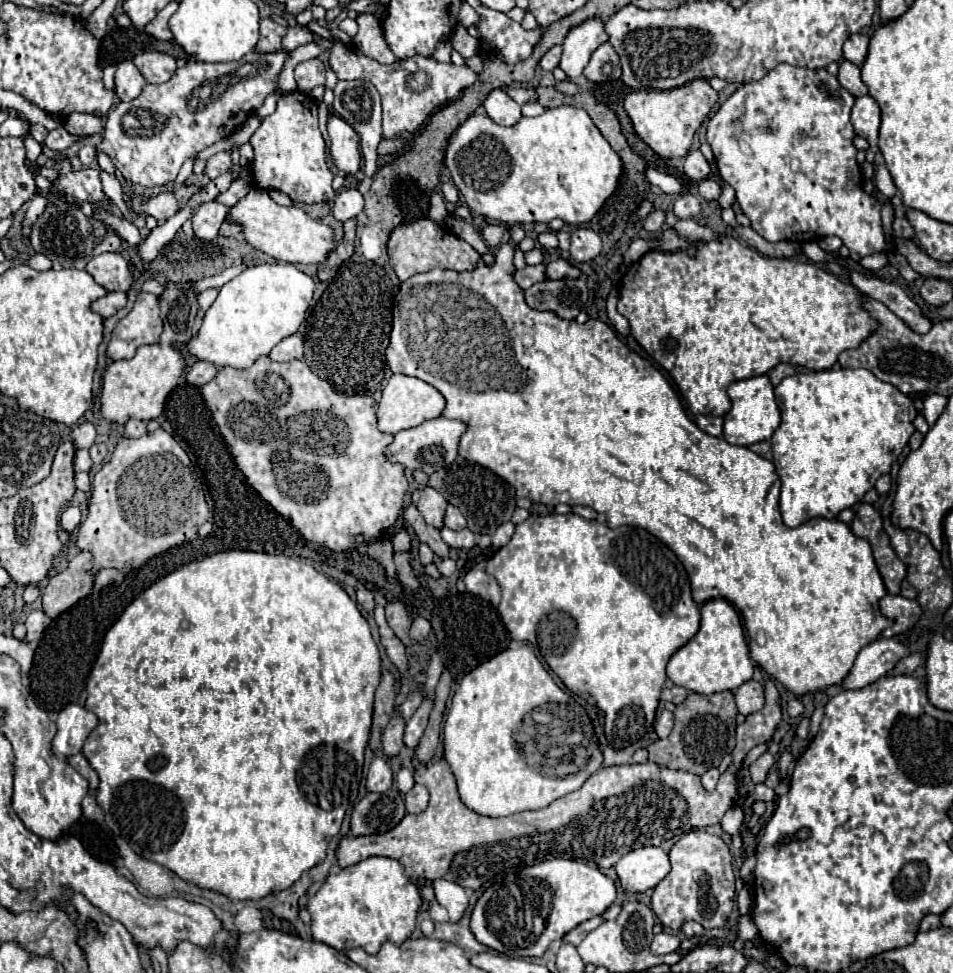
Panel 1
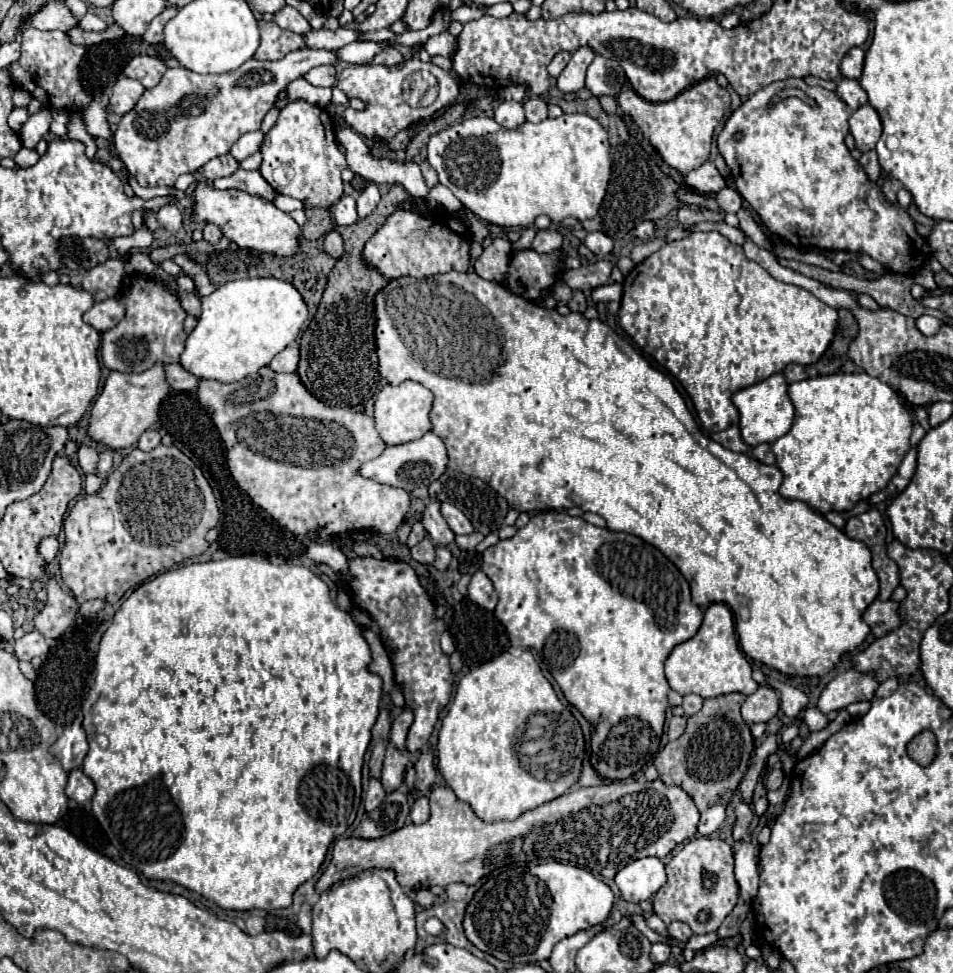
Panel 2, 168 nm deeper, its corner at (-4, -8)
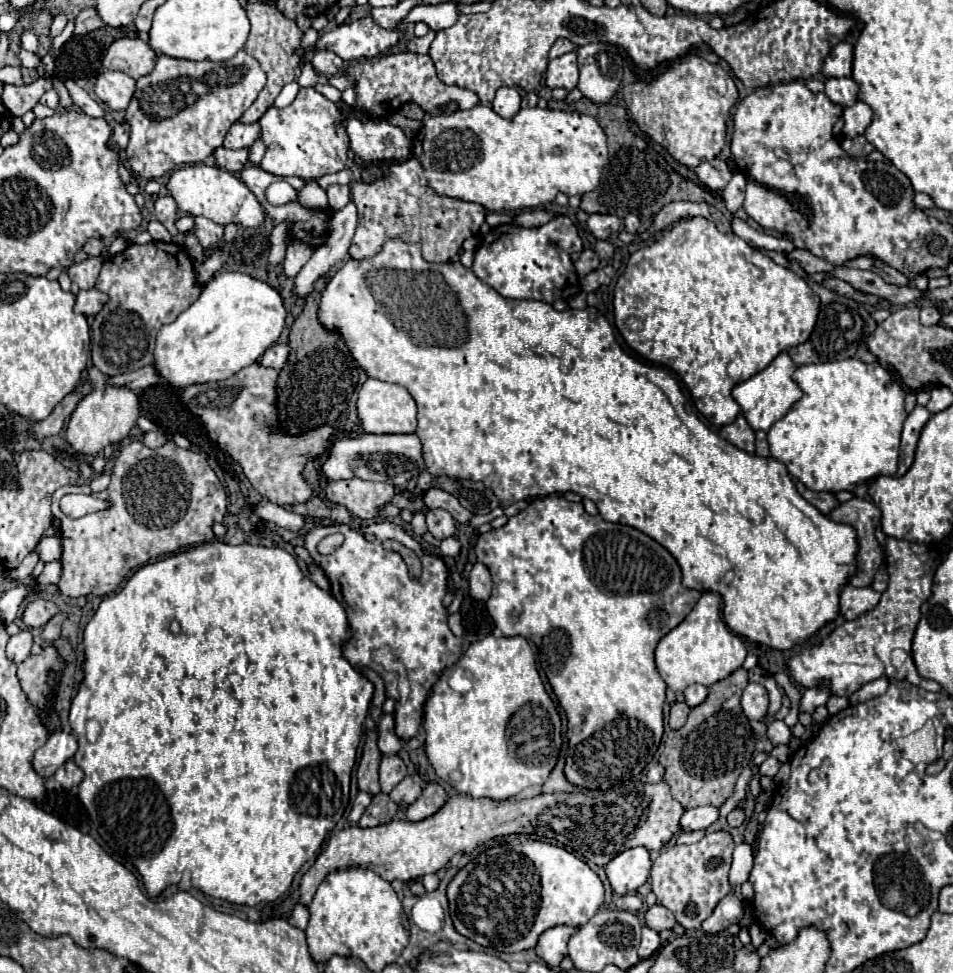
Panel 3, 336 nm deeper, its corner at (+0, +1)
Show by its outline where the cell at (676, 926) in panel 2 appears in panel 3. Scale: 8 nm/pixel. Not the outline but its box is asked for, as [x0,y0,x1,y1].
[646,904,676,932]

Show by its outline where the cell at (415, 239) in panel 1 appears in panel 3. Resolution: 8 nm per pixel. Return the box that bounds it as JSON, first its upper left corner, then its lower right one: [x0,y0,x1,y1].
[348,158,484,262]

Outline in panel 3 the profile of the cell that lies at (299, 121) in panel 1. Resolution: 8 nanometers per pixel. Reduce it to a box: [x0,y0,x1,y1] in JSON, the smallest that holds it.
[260,88,348,180]

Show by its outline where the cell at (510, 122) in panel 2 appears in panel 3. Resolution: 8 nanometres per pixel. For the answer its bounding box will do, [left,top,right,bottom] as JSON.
[492,88,520,118]

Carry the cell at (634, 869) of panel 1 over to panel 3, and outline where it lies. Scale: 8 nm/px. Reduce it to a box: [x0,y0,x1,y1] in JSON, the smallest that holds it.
[606,848,652,894]

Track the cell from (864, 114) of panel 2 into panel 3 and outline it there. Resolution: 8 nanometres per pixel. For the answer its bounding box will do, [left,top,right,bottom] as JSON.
[842,100,874,138]

